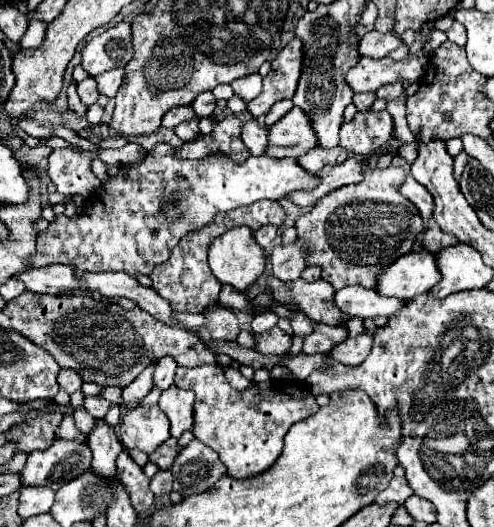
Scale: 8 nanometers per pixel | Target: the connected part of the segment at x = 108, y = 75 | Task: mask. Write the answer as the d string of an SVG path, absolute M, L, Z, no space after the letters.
M114 69L114 71L106 71L106 73L98 75L96 77L98 93L106 95L106 97L114 97L120 83L122 83L122 75L124 75L124 69Z

